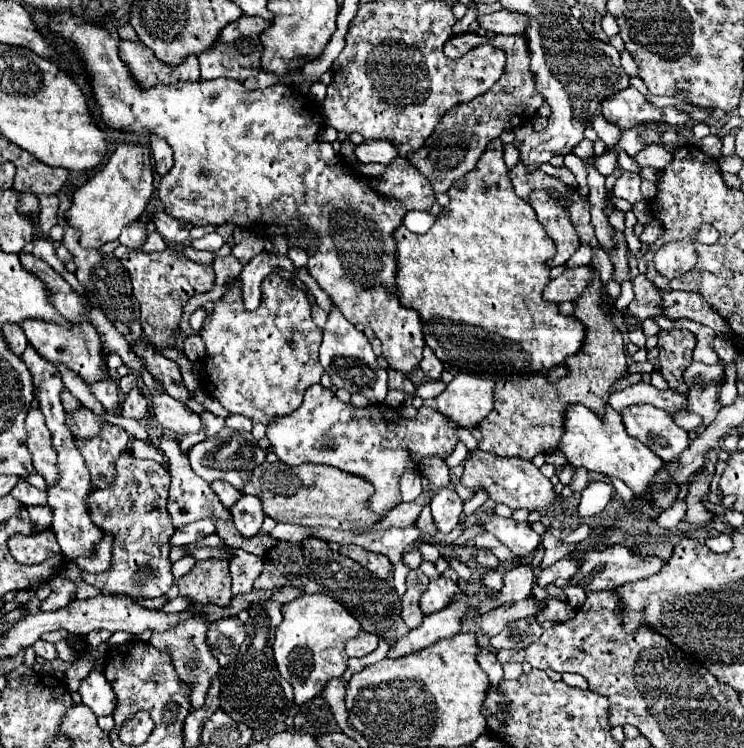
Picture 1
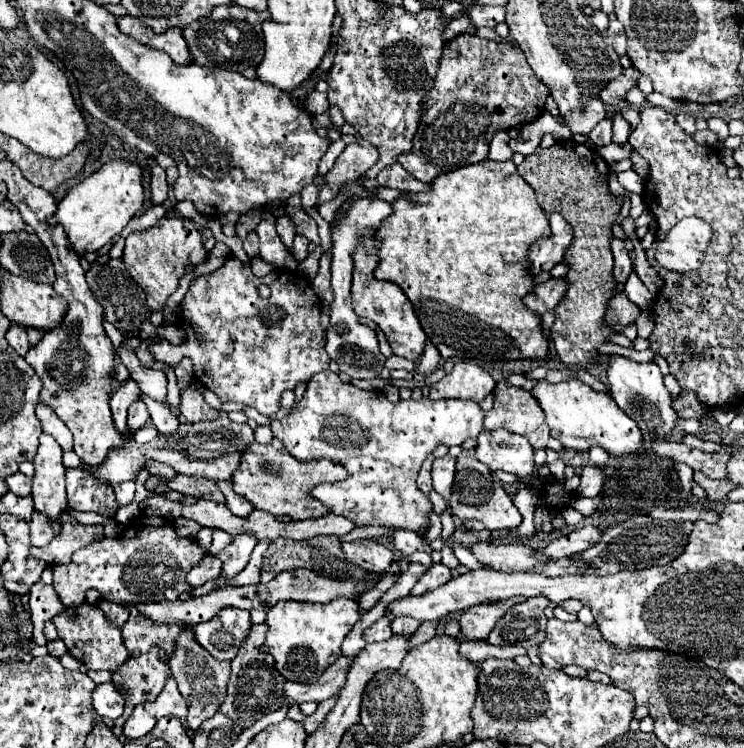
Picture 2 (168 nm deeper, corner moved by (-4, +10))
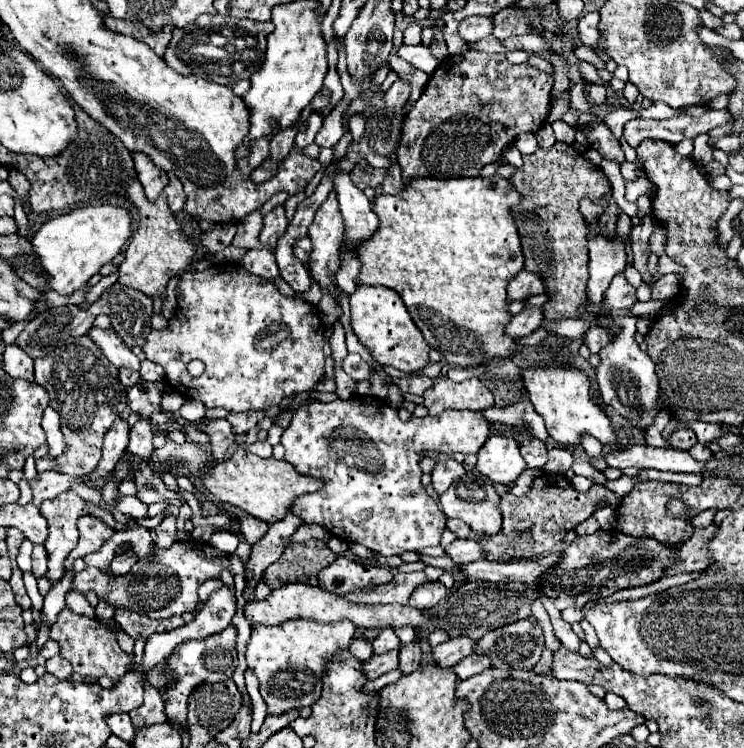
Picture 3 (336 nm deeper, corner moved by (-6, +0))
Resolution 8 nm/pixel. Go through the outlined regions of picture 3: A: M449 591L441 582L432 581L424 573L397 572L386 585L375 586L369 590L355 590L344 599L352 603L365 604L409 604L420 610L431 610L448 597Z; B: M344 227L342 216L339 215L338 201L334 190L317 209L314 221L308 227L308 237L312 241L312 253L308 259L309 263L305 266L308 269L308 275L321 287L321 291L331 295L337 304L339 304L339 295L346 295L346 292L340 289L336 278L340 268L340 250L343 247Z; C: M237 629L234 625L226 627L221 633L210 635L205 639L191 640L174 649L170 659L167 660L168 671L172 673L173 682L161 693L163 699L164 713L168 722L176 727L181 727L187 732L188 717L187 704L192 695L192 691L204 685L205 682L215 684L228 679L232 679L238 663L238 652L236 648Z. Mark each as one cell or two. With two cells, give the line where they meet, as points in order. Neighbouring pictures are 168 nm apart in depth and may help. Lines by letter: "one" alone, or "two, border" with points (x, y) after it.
A: two, border (430, 582), (427, 581), (419, 585), (411, 593), (407, 601), (408, 603)
B: one
C: one

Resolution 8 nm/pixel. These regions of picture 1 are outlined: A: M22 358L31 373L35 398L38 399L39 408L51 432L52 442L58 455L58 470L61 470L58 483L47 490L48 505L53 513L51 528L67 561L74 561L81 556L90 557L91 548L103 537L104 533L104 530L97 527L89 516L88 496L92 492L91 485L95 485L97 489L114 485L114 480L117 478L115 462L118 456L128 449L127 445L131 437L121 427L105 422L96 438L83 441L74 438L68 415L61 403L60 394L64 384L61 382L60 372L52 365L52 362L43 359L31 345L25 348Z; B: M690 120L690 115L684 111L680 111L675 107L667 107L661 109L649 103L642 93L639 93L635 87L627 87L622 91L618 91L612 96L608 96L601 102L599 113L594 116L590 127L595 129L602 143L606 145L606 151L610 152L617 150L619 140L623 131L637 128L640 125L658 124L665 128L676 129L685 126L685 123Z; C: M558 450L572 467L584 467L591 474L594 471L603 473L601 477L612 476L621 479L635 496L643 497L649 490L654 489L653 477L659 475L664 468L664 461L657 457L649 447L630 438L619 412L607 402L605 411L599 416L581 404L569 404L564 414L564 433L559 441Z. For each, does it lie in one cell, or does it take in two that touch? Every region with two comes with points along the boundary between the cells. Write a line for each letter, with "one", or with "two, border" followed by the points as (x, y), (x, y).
A: two, border (77, 439), (75, 444), (82, 456), (91, 484)
B: two, border (599, 113), (611, 122), (622, 131)
C: one

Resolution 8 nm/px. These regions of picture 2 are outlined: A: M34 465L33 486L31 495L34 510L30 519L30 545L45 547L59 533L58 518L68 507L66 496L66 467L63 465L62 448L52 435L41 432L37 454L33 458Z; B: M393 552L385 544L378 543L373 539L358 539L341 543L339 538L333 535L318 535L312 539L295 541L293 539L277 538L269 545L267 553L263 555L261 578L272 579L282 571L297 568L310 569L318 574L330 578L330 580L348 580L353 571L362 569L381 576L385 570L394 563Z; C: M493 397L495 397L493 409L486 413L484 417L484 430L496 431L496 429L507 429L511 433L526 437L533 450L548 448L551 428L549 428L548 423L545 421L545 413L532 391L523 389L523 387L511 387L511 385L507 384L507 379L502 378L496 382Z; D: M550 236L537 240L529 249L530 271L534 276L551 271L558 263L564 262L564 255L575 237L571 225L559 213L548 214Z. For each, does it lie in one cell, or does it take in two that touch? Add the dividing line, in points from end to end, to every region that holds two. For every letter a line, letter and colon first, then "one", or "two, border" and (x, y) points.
A: two, border (34, 509), (42, 511), (49, 518), (54, 533)
B: two, border (342, 543), (340, 547), (343, 555), (356, 567)
C: one
D: one

